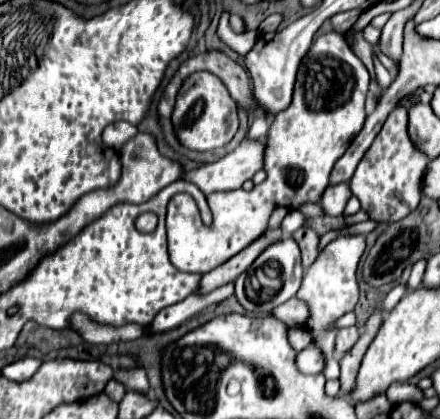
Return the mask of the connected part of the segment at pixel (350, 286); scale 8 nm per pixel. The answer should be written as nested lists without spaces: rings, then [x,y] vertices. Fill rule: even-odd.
[[[352,235],[352,237],[338,237],[332,243],[328,243],[318,259],[314,261],[314,265],[306,271],[300,291],[296,293],[296,299],[304,301],[308,305],[310,317],[304,323],[304,329],[308,331],[308,335],[312,337],[312,343],[322,351],[324,359],[326,359],[326,367],[322,371],[322,375],[326,379],[338,379],[340,377],[340,365],[334,359],[334,341],[338,335],[338,327],[334,327],[334,323],[348,311],[354,309],[354,305],[358,303],[358,295],[360,295],[360,287],[358,287],[358,263],[360,257],[364,253],[364,237],[362,235]]]

